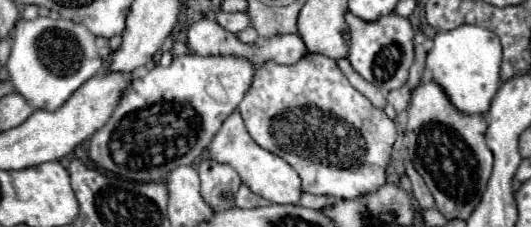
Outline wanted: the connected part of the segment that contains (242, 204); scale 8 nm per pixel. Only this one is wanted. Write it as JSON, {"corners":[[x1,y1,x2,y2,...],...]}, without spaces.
{"corners":[[240,185,238,193,236,193,236,207,246,209,246,207,262,207,262,205,270,205,270,201,254,195,248,185]]}

